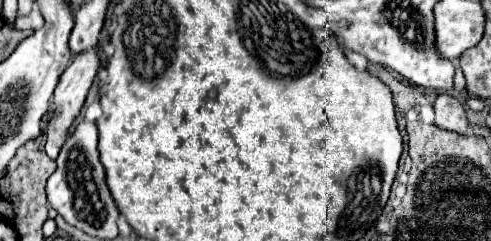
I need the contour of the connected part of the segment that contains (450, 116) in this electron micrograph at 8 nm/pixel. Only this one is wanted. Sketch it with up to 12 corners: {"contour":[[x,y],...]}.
{"contour":[[440,94],[436,126],[468,134],[470,122],[460,100]]}

